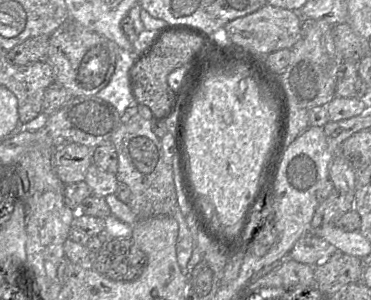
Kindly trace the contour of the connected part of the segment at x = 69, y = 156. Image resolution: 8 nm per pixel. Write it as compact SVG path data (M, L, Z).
M77 143L64 144L56 149L51 158L58 178L66 185L85 181L92 165L92 149Z

